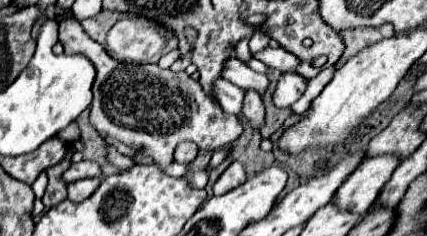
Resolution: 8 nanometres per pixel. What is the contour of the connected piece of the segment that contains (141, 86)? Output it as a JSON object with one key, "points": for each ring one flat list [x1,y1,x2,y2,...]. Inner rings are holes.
{"points":[[73,17,59,23,59,43,63,45,67,55,85,53,97,69,97,79,93,85,91,117,89,117,93,127,97,129,97,133,109,135,109,137,133,147,137,153,153,157,159,167,167,167,173,161,173,151,181,141,193,141,203,151,215,151,215,149,221,149,221,147,233,143,243,133,243,121,239,117,225,113,209,95,205,95,199,81,191,79,187,73,173,73,171,69,159,69,157,65,119,63,117,59,109,57,105,47,95,43,83,31,81,23]]}

